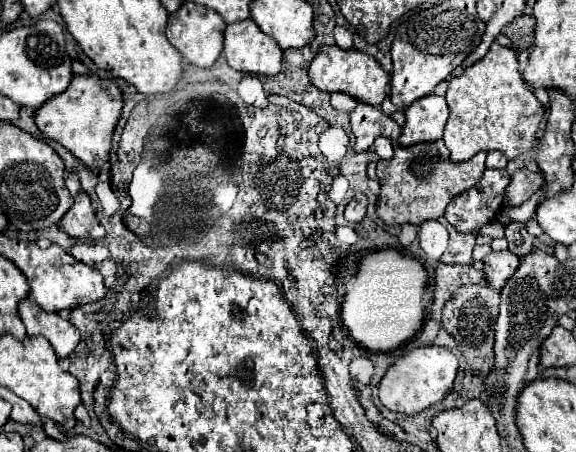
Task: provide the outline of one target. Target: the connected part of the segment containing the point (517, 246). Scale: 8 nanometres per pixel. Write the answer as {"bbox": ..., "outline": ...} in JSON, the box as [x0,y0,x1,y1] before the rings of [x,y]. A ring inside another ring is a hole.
{"bbox":[505,223,533,257],"outline":[[[511,223],[505,229],[505,237],[509,241],[509,251],[519,257],[525,257],[533,249],[533,237],[527,233],[525,223]]]}

